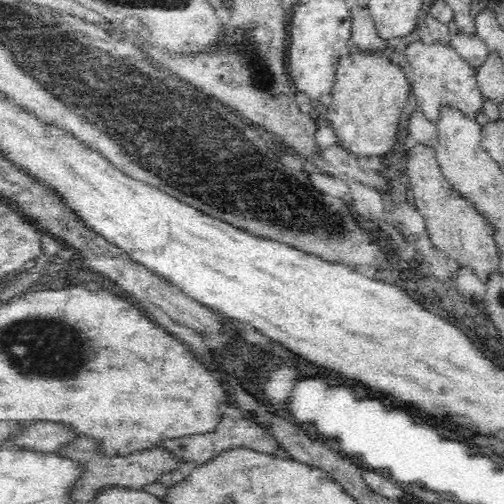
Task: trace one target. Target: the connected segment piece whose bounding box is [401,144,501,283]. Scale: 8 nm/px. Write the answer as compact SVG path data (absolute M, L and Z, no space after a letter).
M417 144L406 152L406 169L401 173L407 178L409 194L415 207L424 217L429 239L438 251L444 252L458 267L470 267L482 282L498 269L501 251L496 246L494 227L478 212L472 201L462 197L444 177L438 164L435 148Z

